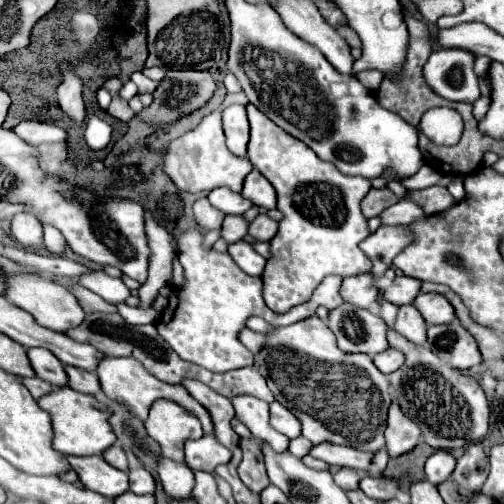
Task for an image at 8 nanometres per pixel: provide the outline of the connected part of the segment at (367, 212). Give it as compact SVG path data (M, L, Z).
M372 188L372 190L364 196L364 200L360 202L360 210L362 210L364 218L374 218L374 216L378 216L384 208L390 208L390 206L396 204L396 202L400 202L400 198L394 196L388 188L380 188L380 190Z

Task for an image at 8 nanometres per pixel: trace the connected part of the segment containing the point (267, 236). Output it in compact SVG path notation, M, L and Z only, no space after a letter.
M258 214L256 220L248 226L248 236L252 236L258 242L268 242L278 230L278 222L270 220L266 214Z

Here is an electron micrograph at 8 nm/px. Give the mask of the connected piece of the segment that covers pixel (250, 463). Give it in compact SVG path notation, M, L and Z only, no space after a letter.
M254 436L248 440L240 438L240 448L242 448L242 462L238 466L238 476L252 492L260 494L270 484L264 468L262 440Z

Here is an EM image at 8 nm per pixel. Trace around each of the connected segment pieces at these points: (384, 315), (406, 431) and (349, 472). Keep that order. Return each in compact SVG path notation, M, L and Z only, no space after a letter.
M382 300L382 302L380 302L380 312L378 312L378 316L386 322L386 326L388 326L388 328L394 324L396 312L398 312L398 308L396 308L394 304L390 304L390 302L386 302L386 300Z
M396 400L388 410L388 424L386 424L384 438L390 458L398 458L410 452L420 442L420 428L400 412Z
M340 468L340 470L334 474L334 482L336 482L342 490L358 490L360 476L358 476L358 472L352 470L352 468Z

